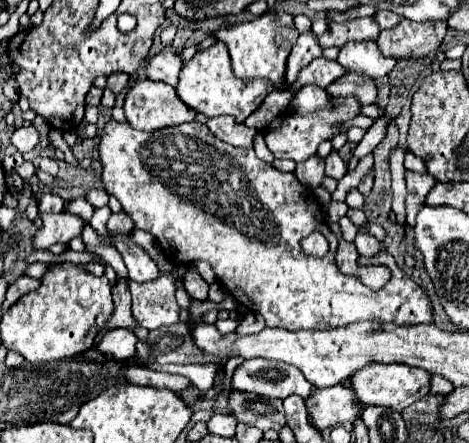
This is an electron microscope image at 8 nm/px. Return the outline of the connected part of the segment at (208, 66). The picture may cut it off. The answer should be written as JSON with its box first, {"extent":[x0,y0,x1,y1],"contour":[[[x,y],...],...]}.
{"extent":[177,41,271,123],"contour":[[[215,41],[215,45],[211,45],[209,49],[197,51],[195,57],[183,65],[177,83],[177,95],[187,107],[207,117],[233,115],[239,123],[243,123],[251,115],[251,111],[259,107],[267,93],[271,93],[271,83],[263,83],[263,79],[255,79],[255,83],[243,83],[239,77],[235,77],[229,51],[223,41]]]}

